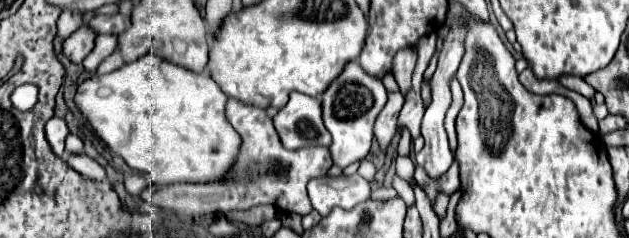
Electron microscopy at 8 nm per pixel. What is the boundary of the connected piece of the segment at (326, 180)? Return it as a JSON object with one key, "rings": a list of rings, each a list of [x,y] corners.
{"rings":[[[361,175],[351,177],[319,177],[309,183],[309,199],[315,211],[319,211],[321,217],[327,217],[331,207],[341,209],[353,209],[357,203],[365,201],[371,195],[369,181],[365,181]]]}

